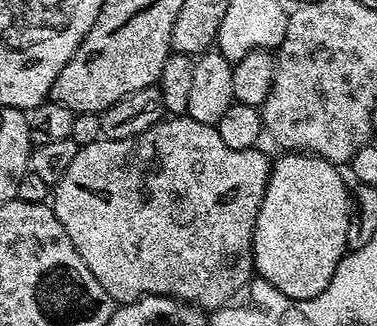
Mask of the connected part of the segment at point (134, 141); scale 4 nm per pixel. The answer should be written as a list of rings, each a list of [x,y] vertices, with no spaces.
[[[188,114],[170,115],[163,118],[155,126],[143,130],[143,134],[131,138],[119,138],[118,140],[100,139],[90,144],[80,145],[67,169],[67,174],[55,185],[51,192],[51,207],[63,230],[71,238],[73,245],[79,250],[83,262],[87,262],[87,270],[99,278],[99,286],[107,290],[107,294],[118,305],[129,304],[132,300],[138,300],[144,296],[169,296],[173,300],[182,300],[184,304],[193,304],[202,310],[216,310],[226,307],[229,300],[241,287],[248,285],[254,279],[253,267],[253,231],[259,214],[259,206],[263,202],[263,194],[267,190],[269,181],[270,157],[261,153],[260,147],[247,150],[231,150],[219,138],[216,127],[212,124],[195,122]]]

